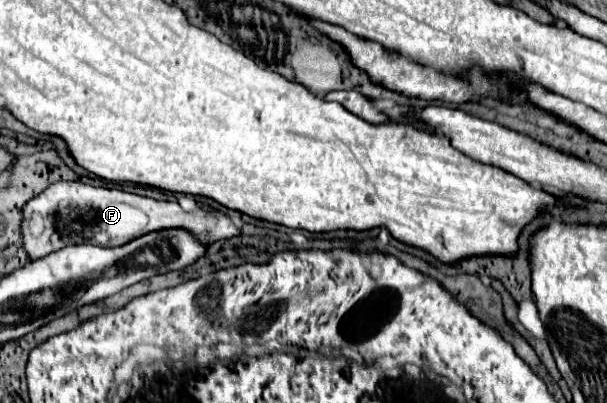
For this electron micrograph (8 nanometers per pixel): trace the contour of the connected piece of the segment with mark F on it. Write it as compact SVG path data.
M80 181L54 183L44 193L40 193L40 197L28 201L22 213L22 239L32 259L46 257L70 245L118 247L162 229L186 229L206 247L242 233L226 215L218 211L184 211L176 201L156 201L116 187L92 187Z

